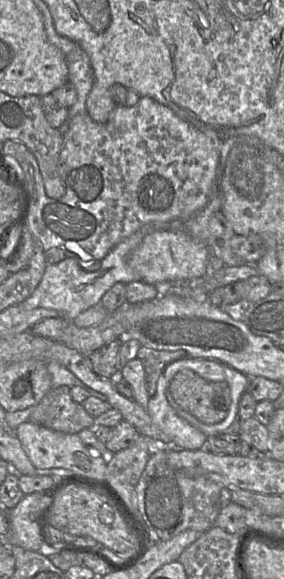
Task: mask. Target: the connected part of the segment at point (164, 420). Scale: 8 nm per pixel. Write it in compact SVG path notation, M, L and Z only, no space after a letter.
M160 376L156 393L149 398L147 406L153 423L171 437L171 445L164 447L204 449L207 445L207 436L176 413L167 400L165 390L166 381Z

